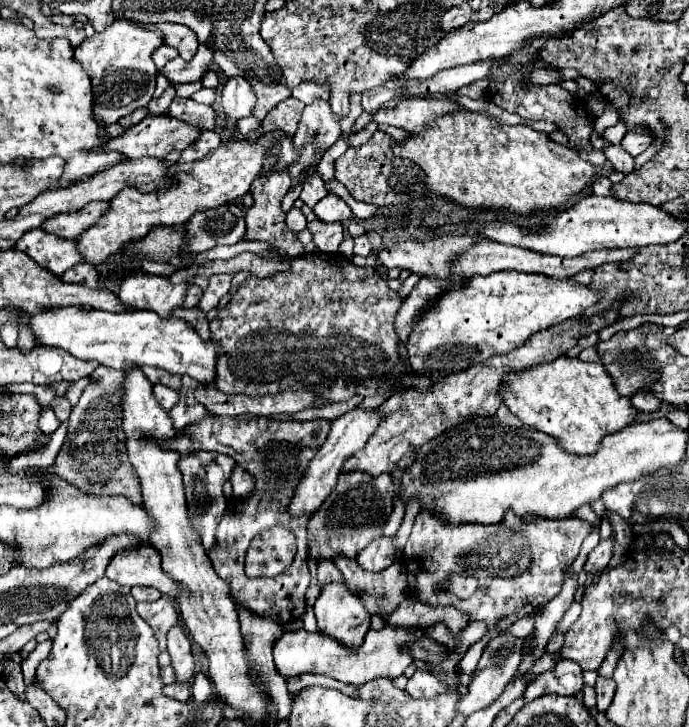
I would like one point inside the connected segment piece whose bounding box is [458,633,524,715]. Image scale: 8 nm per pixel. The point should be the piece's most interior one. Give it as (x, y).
(501, 658)

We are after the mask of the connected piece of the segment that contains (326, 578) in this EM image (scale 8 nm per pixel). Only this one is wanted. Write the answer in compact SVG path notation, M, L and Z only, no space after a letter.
M320 559L318 561L318 581L322 585L326 585L332 581L344 581L344 579L342 579L342 573L338 571L338 567L334 567L334 561Z

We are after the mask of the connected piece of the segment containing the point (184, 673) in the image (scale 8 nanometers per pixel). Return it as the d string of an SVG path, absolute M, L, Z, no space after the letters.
M172 627L170 635L168 635L168 653L172 657L172 667L174 667L174 675L178 683L188 683L192 679L192 675L196 673L196 665L194 665L194 657L192 657L192 647L190 647L190 639L184 633L184 627Z

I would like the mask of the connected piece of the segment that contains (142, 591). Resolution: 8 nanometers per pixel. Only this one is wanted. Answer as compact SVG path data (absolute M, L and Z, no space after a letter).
M132 587L132 595L136 601L156 601L162 597L162 593L154 587Z

